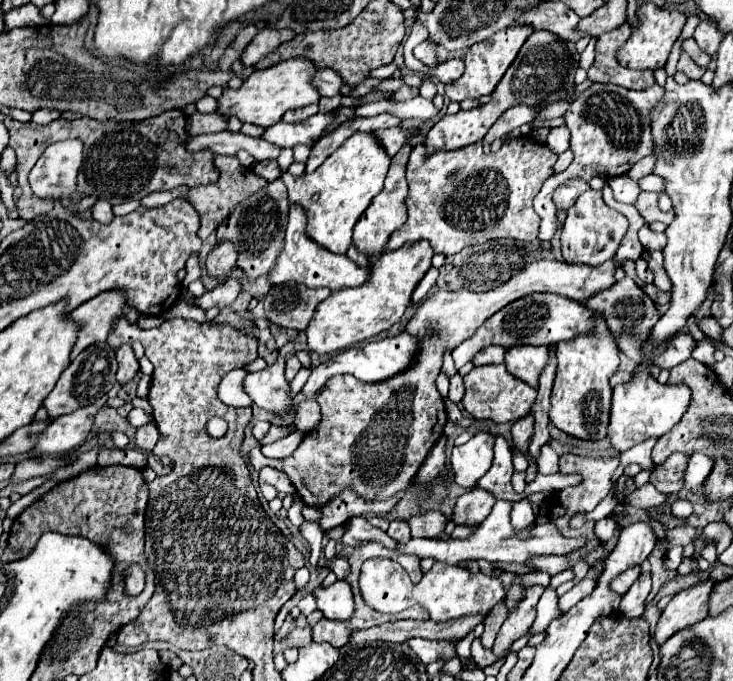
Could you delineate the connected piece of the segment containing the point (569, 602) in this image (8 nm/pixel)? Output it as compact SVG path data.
M582 579L582 581L578 581L566 595L562 595L562 597L558 599L560 611L562 611L562 613L570 611L570 607L574 607L574 605L576 605L580 599L584 599L586 595L590 595L594 587L596 587L596 579Z

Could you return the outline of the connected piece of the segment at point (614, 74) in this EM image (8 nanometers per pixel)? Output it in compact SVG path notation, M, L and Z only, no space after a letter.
M626 23L614 31L608 31L596 37L596 61L594 61L594 67L588 71L590 81L600 81L600 83L606 81L628 89L648 89L656 83L652 69L634 71L634 69L622 67L616 61L616 49L620 49L620 45L628 41L628 33L632 33L632 27Z

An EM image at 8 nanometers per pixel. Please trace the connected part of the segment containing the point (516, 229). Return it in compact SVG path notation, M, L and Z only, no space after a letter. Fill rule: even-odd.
M526 137L504 141L498 153L484 155L480 143L472 143L464 149L454 151L438 151L428 155L424 147L416 145L410 153L406 166L406 180L410 191L406 197L408 207L408 221L392 233L388 241L388 249L400 249L404 243L426 239L432 243L436 253L442 255L456 255L468 245L480 245L492 239L520 239L520 241L534 241L540 233L540 217L532 207L532 199L542 187L542 181L552 175L552 165L556 163L558 155L552 153L542 143L532 143ZM450 173L458 173L454 181L448 181Z

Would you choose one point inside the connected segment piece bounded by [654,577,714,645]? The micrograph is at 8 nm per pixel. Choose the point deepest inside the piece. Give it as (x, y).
(690, 605)

